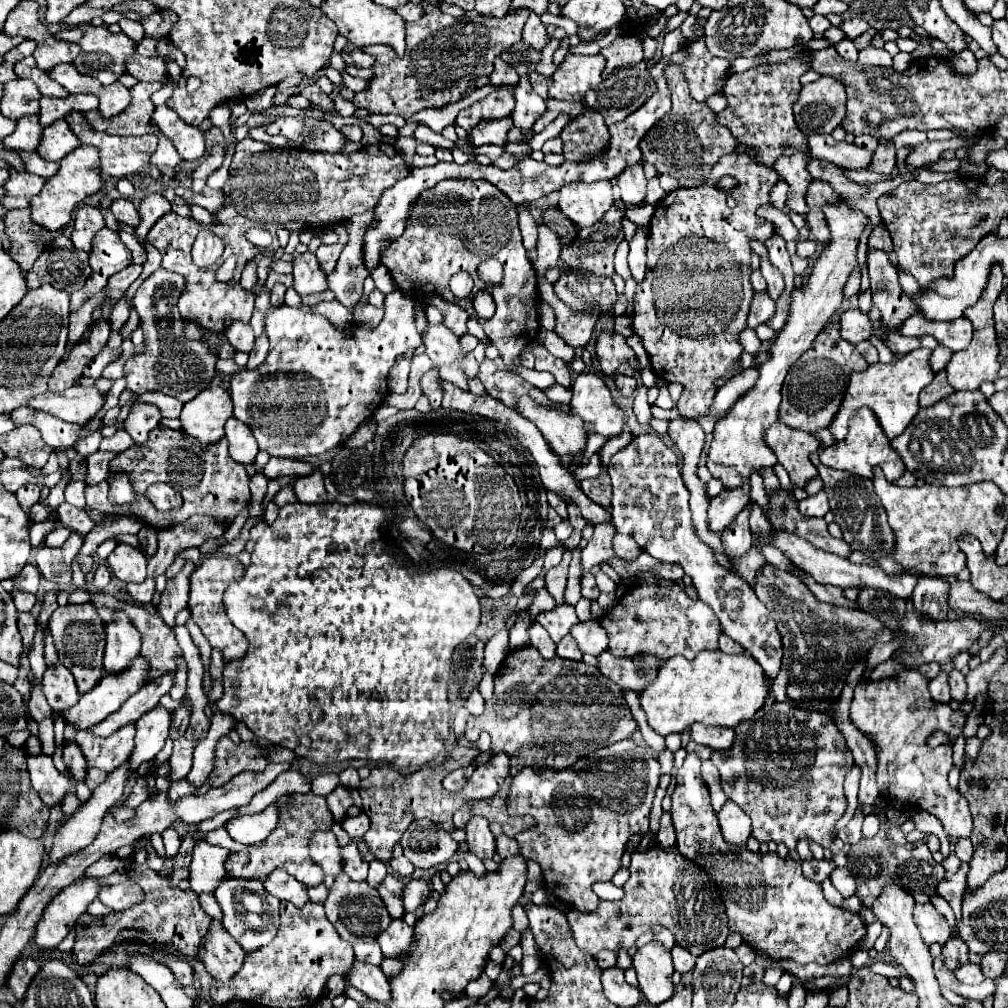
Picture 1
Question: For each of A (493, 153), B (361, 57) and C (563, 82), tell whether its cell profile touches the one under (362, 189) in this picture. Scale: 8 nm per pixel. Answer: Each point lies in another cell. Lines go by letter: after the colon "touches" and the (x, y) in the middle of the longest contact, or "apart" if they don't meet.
A: apart
B: apart
C: apart

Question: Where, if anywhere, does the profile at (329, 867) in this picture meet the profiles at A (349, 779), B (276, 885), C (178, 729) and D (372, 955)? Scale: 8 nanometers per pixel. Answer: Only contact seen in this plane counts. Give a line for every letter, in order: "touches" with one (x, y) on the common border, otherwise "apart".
A: apart
B: apart
C: apart
D: apart

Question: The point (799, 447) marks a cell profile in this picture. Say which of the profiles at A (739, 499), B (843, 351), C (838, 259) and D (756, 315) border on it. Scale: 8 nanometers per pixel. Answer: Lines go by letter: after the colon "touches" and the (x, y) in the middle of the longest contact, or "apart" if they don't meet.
A: apart
B: touches (795, 428)
C: touches (767, 443)
D: apart

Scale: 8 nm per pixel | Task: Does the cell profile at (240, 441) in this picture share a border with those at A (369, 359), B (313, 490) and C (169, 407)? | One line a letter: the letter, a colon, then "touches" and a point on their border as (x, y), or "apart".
A: touches (249, 428)
B: apart
C: apart

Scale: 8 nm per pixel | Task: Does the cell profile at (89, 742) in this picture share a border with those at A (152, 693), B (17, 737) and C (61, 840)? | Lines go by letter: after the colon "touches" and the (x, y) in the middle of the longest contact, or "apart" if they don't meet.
A: touches (112, 733)
B: apart
C: touches (109, 773)

